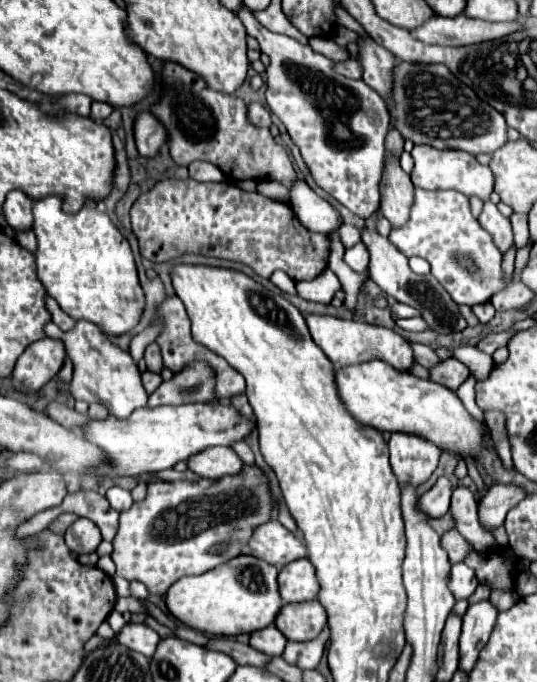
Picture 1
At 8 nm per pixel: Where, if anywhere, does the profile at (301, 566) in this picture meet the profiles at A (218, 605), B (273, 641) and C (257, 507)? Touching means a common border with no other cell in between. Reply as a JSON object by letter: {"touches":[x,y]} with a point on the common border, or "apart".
{"A":{"touches":[279,589]},"B":"apart","C":"apart"}

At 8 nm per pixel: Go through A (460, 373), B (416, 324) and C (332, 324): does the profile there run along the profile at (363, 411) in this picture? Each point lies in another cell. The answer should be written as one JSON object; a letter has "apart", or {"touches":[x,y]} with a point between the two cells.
{"A":{"touches":[442,384]},"B":"apart","C":{"touches":[370,360]}}

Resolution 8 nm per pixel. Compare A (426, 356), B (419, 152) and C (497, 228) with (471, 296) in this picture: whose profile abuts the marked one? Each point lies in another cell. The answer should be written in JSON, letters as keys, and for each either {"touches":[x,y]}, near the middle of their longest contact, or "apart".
{"A":"apart","B":{"touches":[443,189]},"C":{"touches":[491,236]}}

